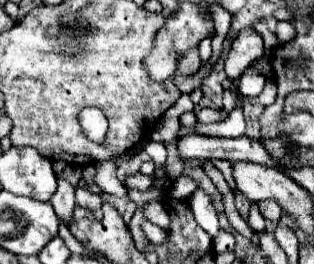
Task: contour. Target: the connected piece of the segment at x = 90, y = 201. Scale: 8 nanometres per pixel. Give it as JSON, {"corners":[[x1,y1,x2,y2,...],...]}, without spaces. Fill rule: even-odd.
{"corners":[[75,188,75,196,77,196,77,204,83,208,89,208,95,212,95,216,99,216,99,208,101,208,101,198,93,192,89,192,87,188]]}

